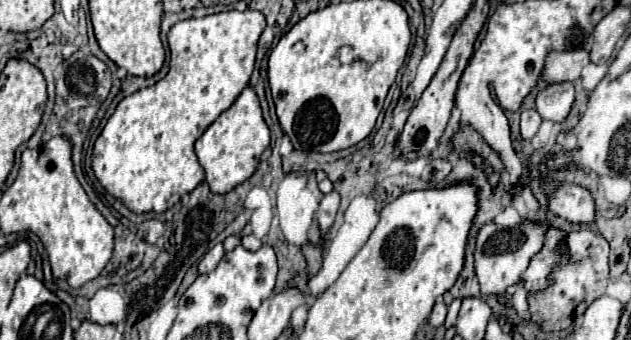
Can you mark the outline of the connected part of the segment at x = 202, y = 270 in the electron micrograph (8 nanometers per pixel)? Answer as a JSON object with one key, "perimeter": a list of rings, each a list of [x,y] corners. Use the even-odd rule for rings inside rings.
{"perimeter":[[[215,244],[215,246],[203,256],[203,260],[199,262],[199,274],[207,274],[207,272],[215,270],[215,266],[217,266],[219,260],[223,258],[223,254],[225,254],[223,244]]]}

